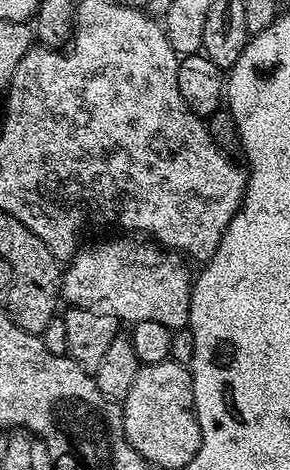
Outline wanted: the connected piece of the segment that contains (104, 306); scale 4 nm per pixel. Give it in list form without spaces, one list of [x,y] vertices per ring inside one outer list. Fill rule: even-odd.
[[[126,239],[130,240],[114,240],[111,244],[98,244],[95,248],[84,249],[83,247],[75,251],[62,273],[61,299],[67,305],[75,308],[103,312],[119,322],[127,320],[127,325],[130,326],[147,320],[148,322],[160,322],[160,326],[171,330],[187,327],[190,323],[190,290],[192,287],[192,272],[186,269],[187,261],[153,243],[150,243],[151,245],[137,244],[134,241],[137,239]]]

